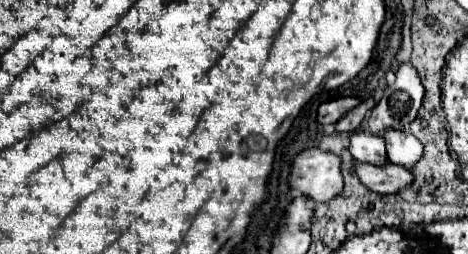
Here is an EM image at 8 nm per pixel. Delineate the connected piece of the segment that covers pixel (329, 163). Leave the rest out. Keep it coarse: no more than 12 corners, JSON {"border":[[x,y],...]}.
{"border":[[307,148],[287,184],[315,204],[343,188],[337,154]]}

